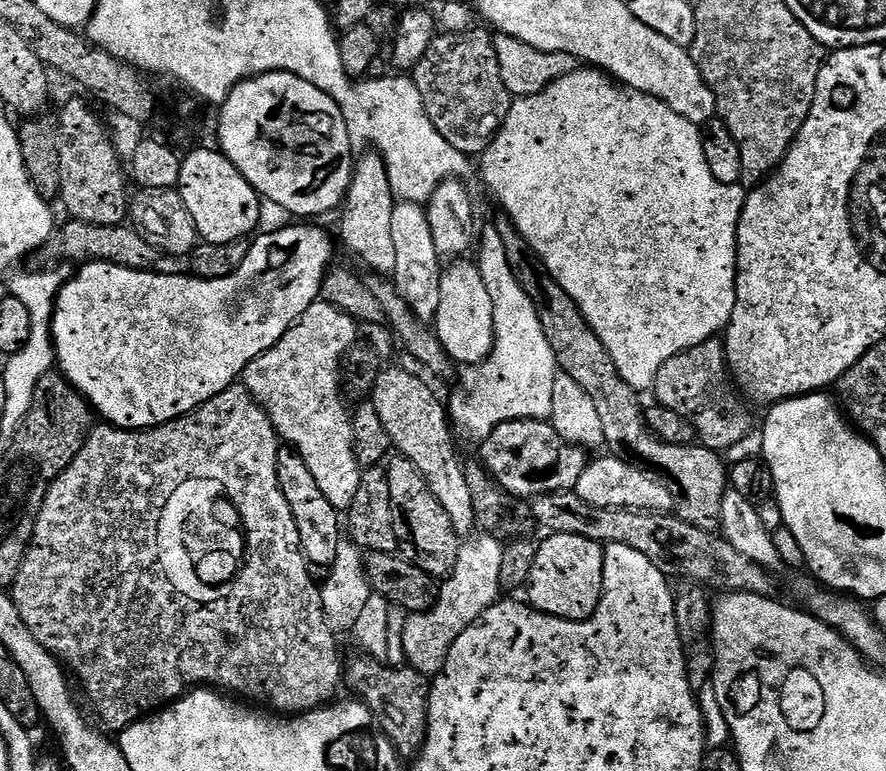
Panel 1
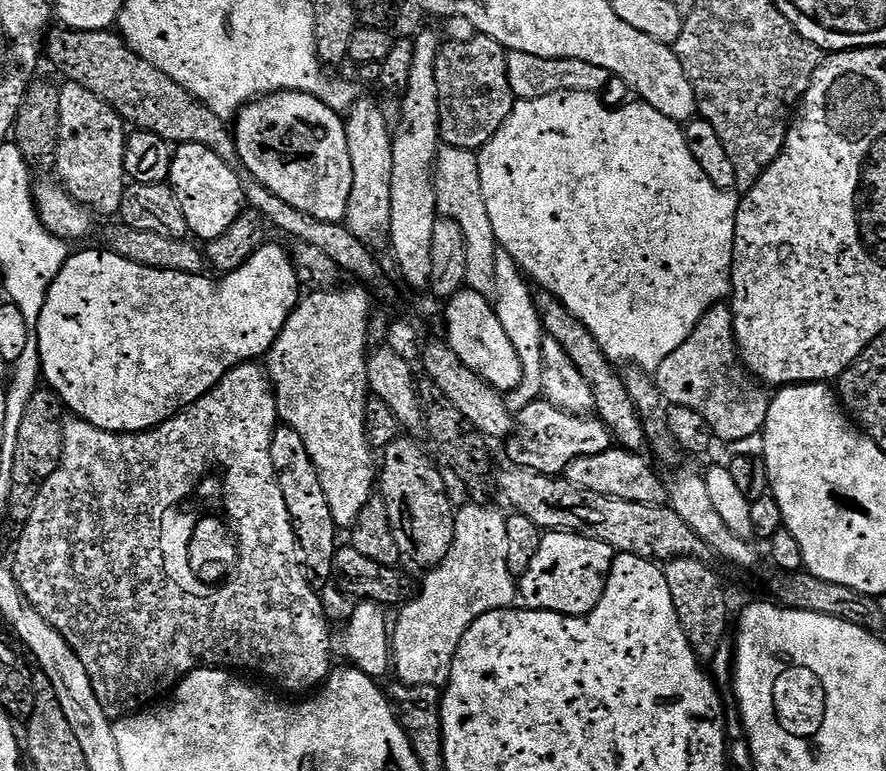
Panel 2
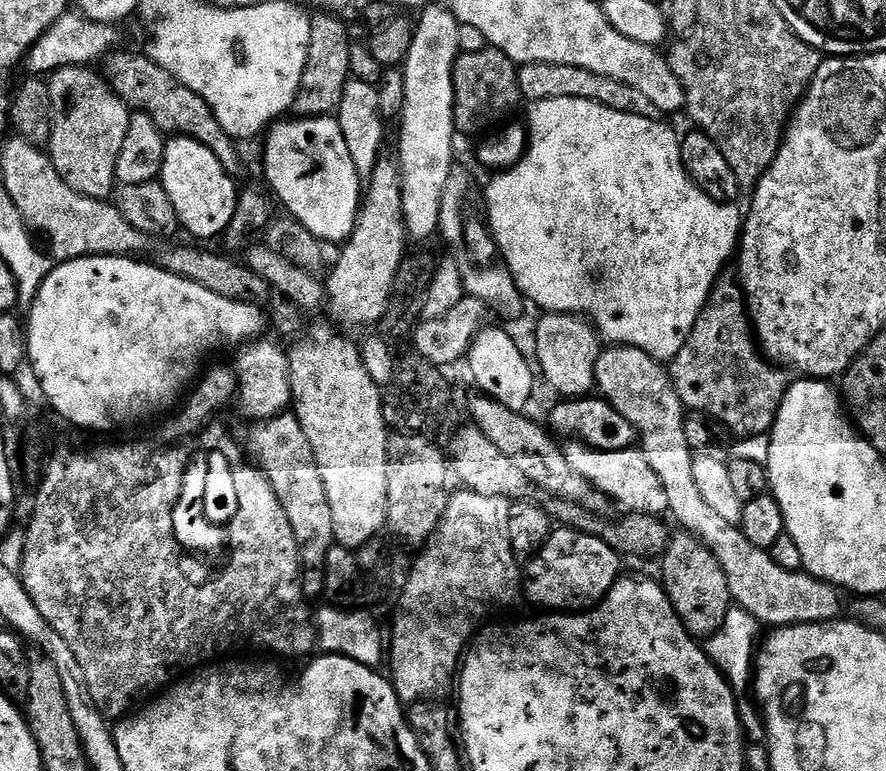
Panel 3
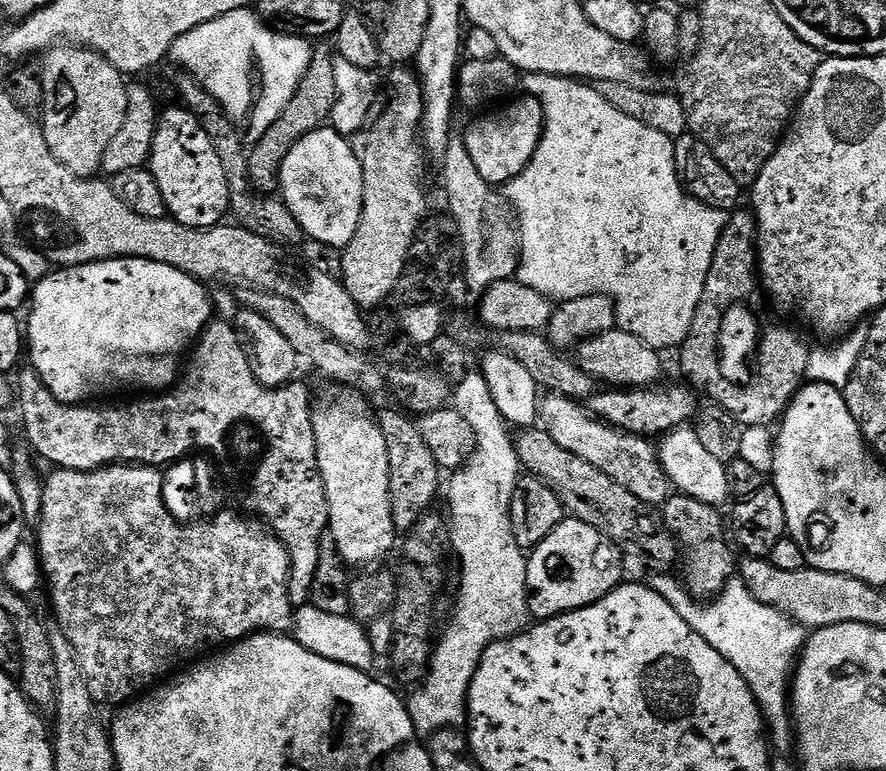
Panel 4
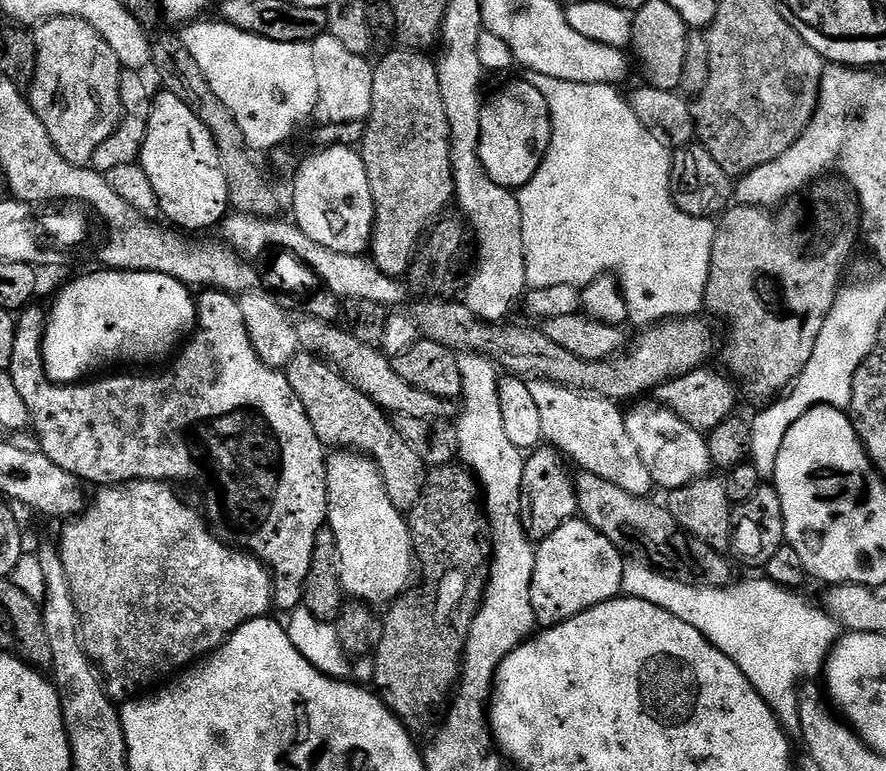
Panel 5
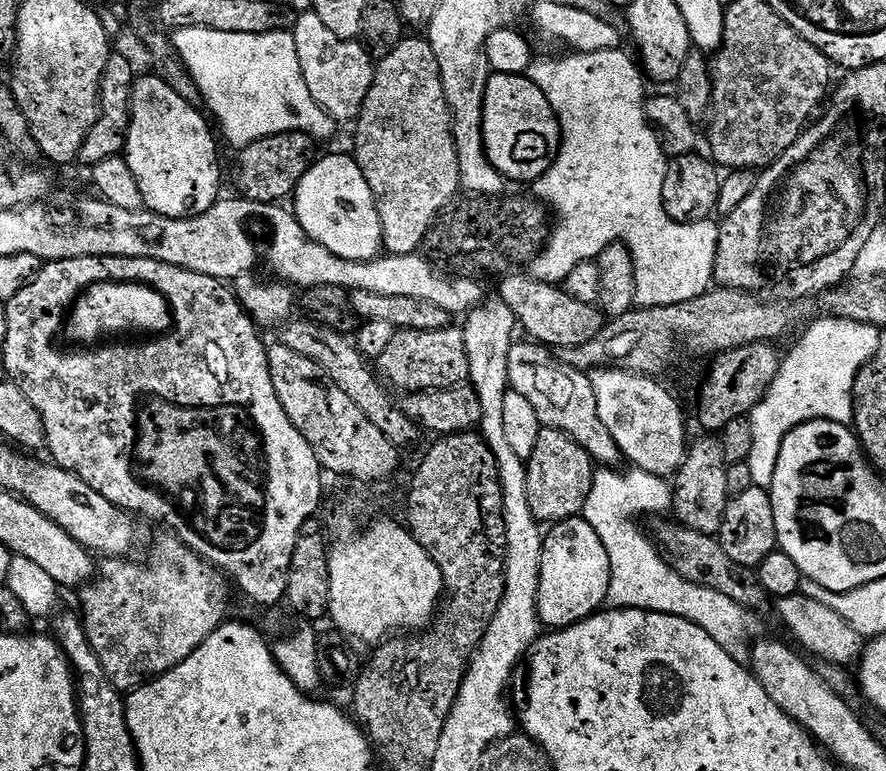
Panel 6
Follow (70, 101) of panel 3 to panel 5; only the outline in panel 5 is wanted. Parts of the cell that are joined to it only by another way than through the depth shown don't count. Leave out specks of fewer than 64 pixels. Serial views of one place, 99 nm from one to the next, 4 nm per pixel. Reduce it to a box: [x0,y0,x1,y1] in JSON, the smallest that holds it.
[30,16,120,165]

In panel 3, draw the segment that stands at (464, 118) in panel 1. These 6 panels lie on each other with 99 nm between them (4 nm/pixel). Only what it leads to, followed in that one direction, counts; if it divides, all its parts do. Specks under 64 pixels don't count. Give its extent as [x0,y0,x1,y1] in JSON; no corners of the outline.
[454,46,521,134]

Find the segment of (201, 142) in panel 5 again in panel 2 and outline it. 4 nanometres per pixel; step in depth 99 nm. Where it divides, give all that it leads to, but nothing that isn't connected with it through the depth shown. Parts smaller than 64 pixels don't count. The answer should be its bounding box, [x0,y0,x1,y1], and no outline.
[167,145,245,242]

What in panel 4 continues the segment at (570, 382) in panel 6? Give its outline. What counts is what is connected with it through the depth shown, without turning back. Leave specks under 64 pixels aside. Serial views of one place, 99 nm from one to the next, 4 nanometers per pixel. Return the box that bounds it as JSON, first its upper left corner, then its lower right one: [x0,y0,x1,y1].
[538,394,670,506]

